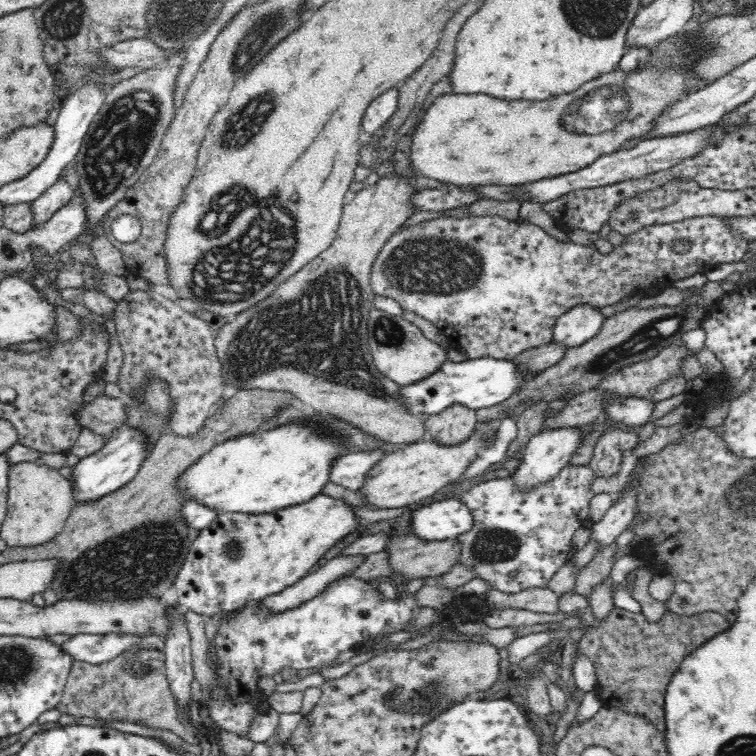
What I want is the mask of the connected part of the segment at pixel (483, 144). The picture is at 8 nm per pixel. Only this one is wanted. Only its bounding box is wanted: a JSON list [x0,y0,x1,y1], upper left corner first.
[410,15,718,186]

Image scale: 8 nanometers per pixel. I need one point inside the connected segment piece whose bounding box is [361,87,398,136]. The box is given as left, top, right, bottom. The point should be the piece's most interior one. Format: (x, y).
(381, 109)

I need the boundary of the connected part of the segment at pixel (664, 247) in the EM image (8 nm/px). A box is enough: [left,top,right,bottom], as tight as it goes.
[369,215,752,359]

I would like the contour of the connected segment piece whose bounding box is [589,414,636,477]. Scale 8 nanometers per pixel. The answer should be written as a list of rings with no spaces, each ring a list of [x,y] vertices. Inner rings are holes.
[[[602,414],[599,419],[604,424],[604,432],[594,444],[589,465],[598,476],[607,477],[620,472],[622,453],[636,442],[636,433],[618,428],[610,415]]]

